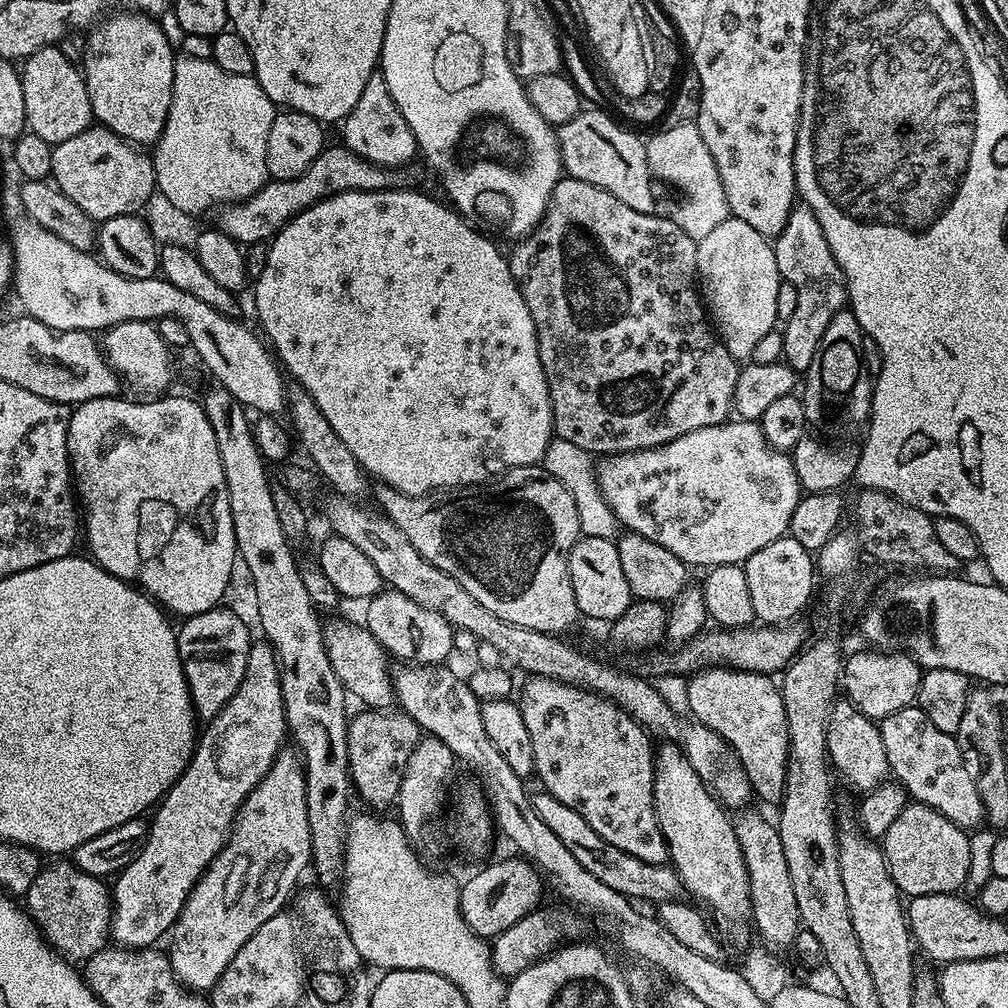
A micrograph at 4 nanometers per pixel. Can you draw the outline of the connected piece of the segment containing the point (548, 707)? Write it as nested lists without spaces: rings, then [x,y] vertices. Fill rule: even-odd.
[[[533,676],[525,679],[524,693],[518,696],[518,703],[522,710],[522,718],[526,718],[526,730],[530,730],[530,742],[534,746],[534,762],[536,763],[535,775],[540,776],[543,791],[558,798],[563,805],[570,807],[575,813],[580,814],[582,818],[590,824],[591,829],[597,832],[611,846],[616,846],[624,850],[626,854],[633,855],[634,858],[641,859],[642,862],[652,864],[663,864],[668,860],[668,847],[664,841],[662,830],[656,821],[656,811],[654,810],[654,770],[656,762],[654,759],[654,744],[644,728],[634,718],[630,718],[614,703],[613,700],[607,700],[596,692],[590,692],[586,688],[575,688],[573,684],[563,684],[560,680],[551,680],[545,676]]]

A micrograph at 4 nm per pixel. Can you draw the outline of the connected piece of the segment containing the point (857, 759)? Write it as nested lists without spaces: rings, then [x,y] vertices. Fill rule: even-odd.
[[[840,698],[835,701],[830,710],[830,718],[828,719],[828,733],[826,734],[826,746],[828,747],[828,758],[833,769],[840,771],[840,776],[852,788],[857,788],[860,794],[873,792],[878,785],[885,783],[889,779],[890,773],[888,763],[886,762],[886,750],[882,746],[882,734],[880,733],[879,723],[870,718],[866,718],[866,714],[862,714],[862,710],[858,710],[846,698]]]

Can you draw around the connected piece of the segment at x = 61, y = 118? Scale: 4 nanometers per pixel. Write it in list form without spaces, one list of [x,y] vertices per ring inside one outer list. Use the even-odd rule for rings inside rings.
[[[47,46],[38,49],[23,61],[20,74],[22,98],[26,98],[27,131],[46,138],[53,146],[82,134],[93,123],[90,94],[86,90],[84,73],[70,58],[66,58],[63,47]]]

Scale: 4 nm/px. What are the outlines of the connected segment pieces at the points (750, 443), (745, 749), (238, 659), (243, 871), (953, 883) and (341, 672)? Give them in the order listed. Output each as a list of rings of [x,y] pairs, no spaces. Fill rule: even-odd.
[[[729,418],[723,424],[690,430],[690,434],[682,434],[682,438],[674,438],[674,442],[666,442],[657,448],[639,448],[637,452],[618,452],[614,456],[604,456],[596,466],[596,481],[610,510],[627,531],[642,534],[642,538],[650,538],[650,542],[658,542],[658,546],[666,546],[666,550],[670,550],[670,554],[677,556],[682,563],[689,566],[701,564],[701,569],[704,570],[717,568],[723,564],[743,565],[751,555],[758,553],[758,550],[762,550],[776,539],[789,535],[791,518],[802,497],[802,489],[791,455],[771,448],[757,421],[739,418]]]
[[[701,668],[691,677],[688,684],[688,708],[695,719],[706,725],[714,734],[724,740],[732,749],[733,755],[740,759],[744,773],[752,784],[752,791],[764,800],[779,801],[784,794],[786,770],[788,769],[788,727],[786,726],[786,706],[777,681],[763,672],[743,672],[737,668]]]
[[[217,606],[197,616],[187,617],[176,633],[178,654],[192,706],[201,721],[212,720],[234,698],[234,690],[246,674],[246,658],[250,654],[254,637],[248,633],[244,620],[225,606]]]
[[[282,750],[270,766],[266,778],[262,778],[262,782],[258,782],[258,786],[254,786],[252,793],[245,798],[224,848],[200,875],[199,882],[192,888],[180,916],[172,926],[172,949],[167,949],[166,955],[180,983],[201,994],[215,988],[218,978],[222,978],[222,970],[226,970],[226,966],[234,962],[234,954],[238,954],[238,950],[250,942],[254,930],[258,930],[262,922],[270,922],[274,914],[285,911],[284,903],[293,899],[298,888],[296,883],[304,871],[309,871],[311,859],[312,839],[306,810],[304,766],[295,751]]]
[[[909,802],[904,805],[902,814],[898,814],[890,830],[886,830],[882,849],[892,880],[898,892],[905,897],[947,892],[956,894],[961,891],[960,887],[963,889],[968,883],[972,861],[969,833],[925,804]]]
[[[332,620],[324,624],[324,645],[326,654],[330,658],[330,666],[334,666],[334,674],[338,674],[338,682],[351,699],[353,696],[354,699],[361,700],[364,703],[361,705],[372,710],[391,709],[396,699],[396,692],[392,688],[392,672],[390,667],[388,668],[389,657],[383,646],[374,638],[374,634],[370,634],[368,627],[357,624],[347,624],[344,620]]]

